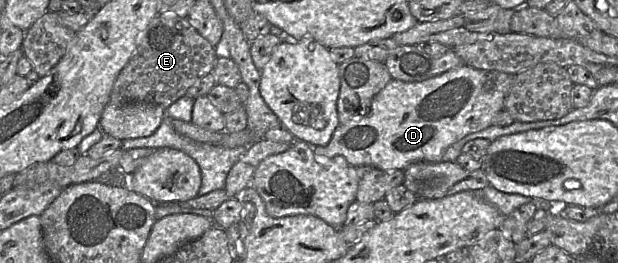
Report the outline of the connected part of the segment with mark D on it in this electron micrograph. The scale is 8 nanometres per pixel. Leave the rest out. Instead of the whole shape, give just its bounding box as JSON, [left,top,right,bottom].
[316,65,515,170]

